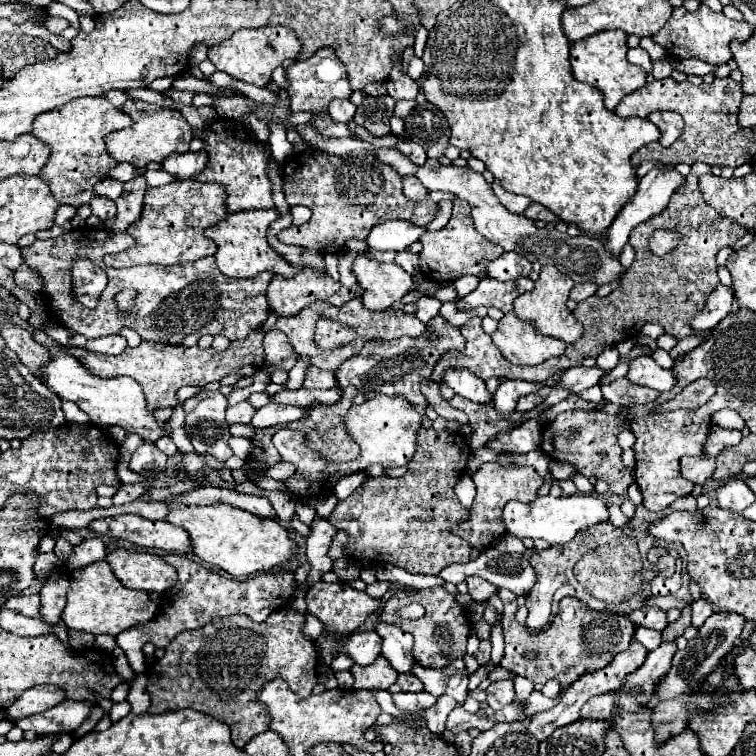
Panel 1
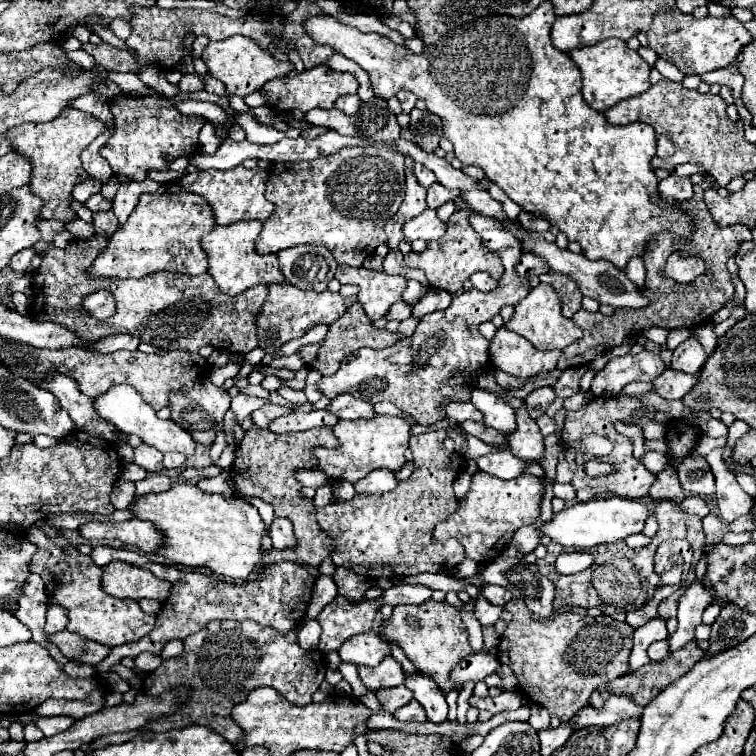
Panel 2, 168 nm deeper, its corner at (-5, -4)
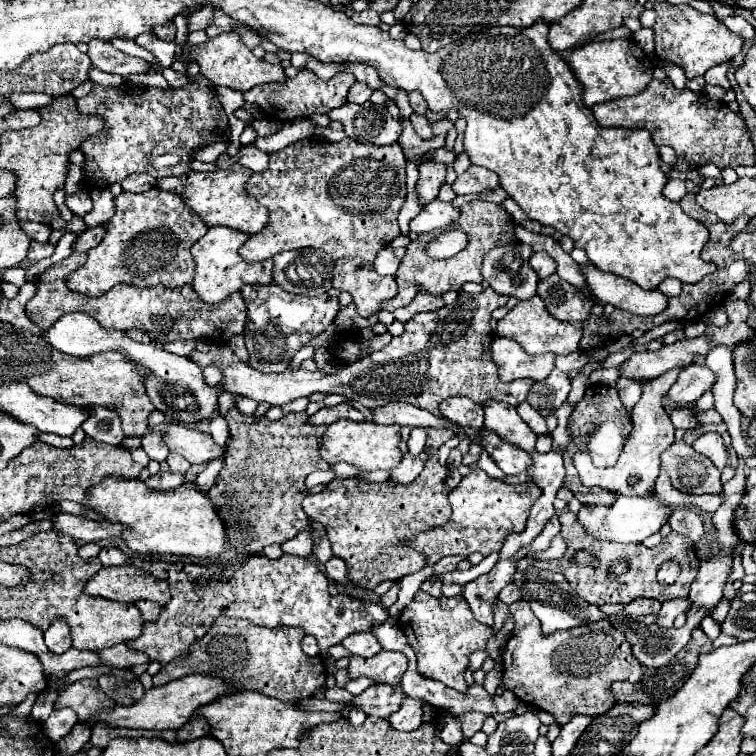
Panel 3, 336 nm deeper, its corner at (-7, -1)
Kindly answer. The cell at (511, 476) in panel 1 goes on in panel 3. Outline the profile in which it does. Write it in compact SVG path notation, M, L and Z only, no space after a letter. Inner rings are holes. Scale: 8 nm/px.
M476 469L466 475L456 489L450 491L450 505L452 517L446 525L424 531L416 535L408 545L412 545L418 553L426 557L426 563L432 565L446 555L462 555L468 557L470 553L480 551L482 555L490 555L492 551L500 551L504 537L510 531L524 531L532 501L540 495L540 487L532 481L528 483L504 483L500 479L492 479L486 471Z

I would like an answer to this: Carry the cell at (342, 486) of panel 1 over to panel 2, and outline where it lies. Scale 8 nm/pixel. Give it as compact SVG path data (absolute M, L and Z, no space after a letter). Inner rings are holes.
M374 470L370 472L366 478L358 480L356 484L356 492L366 492L366 494L378 494L378 492L390 492L398 486L396 474L390 470Z

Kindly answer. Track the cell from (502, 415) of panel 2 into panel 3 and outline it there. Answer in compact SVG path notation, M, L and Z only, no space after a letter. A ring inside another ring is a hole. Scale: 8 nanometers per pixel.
M486 401L482 407L486 413L486 419L484 419L486 429L500 433L500 437L504 437L506 441L512 441L512 445L524 451L534 449L536 433L520 419L514 407L504 405L500 401Z

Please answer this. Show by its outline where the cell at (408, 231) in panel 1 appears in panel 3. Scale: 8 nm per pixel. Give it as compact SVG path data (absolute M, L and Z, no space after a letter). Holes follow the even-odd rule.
M430 201L428 205L424 205L422 213L416 215L410 221L410 229L414 233L430 233L430 231L438 231L438 229L448 229L448 225L454 225L458 217L458 209L452 207L450 203L442 203L442 201Z

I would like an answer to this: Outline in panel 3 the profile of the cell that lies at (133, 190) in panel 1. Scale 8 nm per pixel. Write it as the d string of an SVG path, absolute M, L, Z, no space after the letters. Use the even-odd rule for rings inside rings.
M144 173L126 177L124 183L122 183L122 189L124 189L124 191L130 191L130 193L146 193L146 191L150 191L152 187L156 187L156 177L144 175Z

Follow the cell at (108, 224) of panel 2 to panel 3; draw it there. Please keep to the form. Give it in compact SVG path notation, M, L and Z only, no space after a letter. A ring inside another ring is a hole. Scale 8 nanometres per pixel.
M98 225L98 227L86 229L86 231L78 237L78 241L74 243L74 251L90 251L92 247L96 247L96 245L102 241L104 231L106 231L104 225Z

